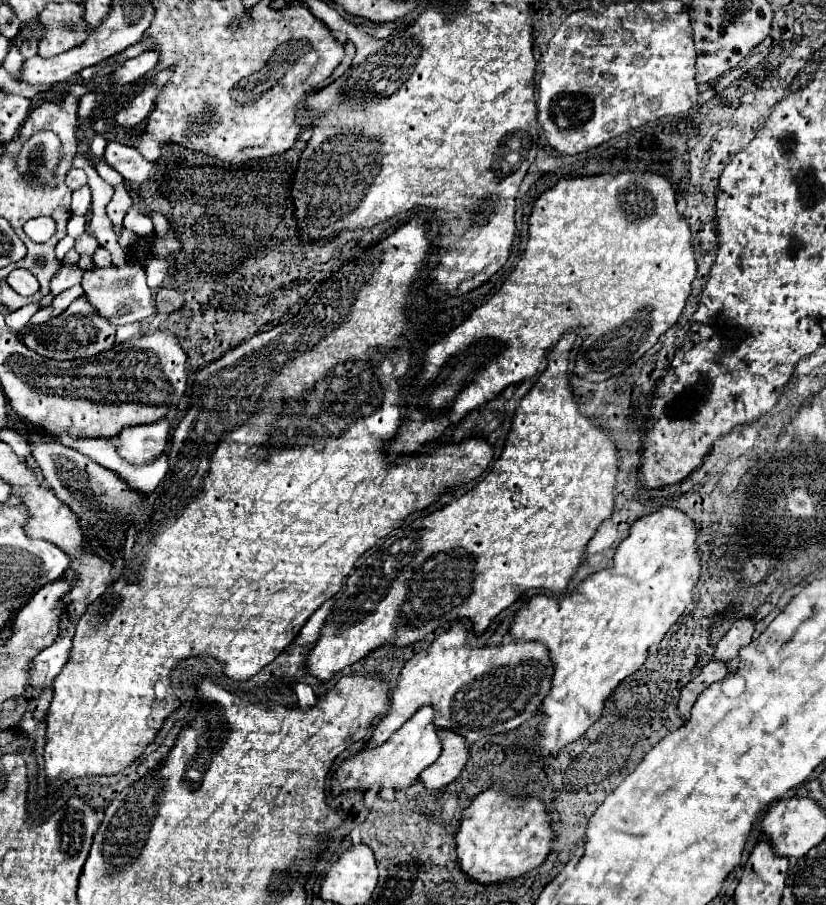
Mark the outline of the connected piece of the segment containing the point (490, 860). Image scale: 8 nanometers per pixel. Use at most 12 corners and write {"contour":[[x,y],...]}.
{"contour":[[491,785],[463,811],[459,869],[481,885],[547,859],[543,801]]}

